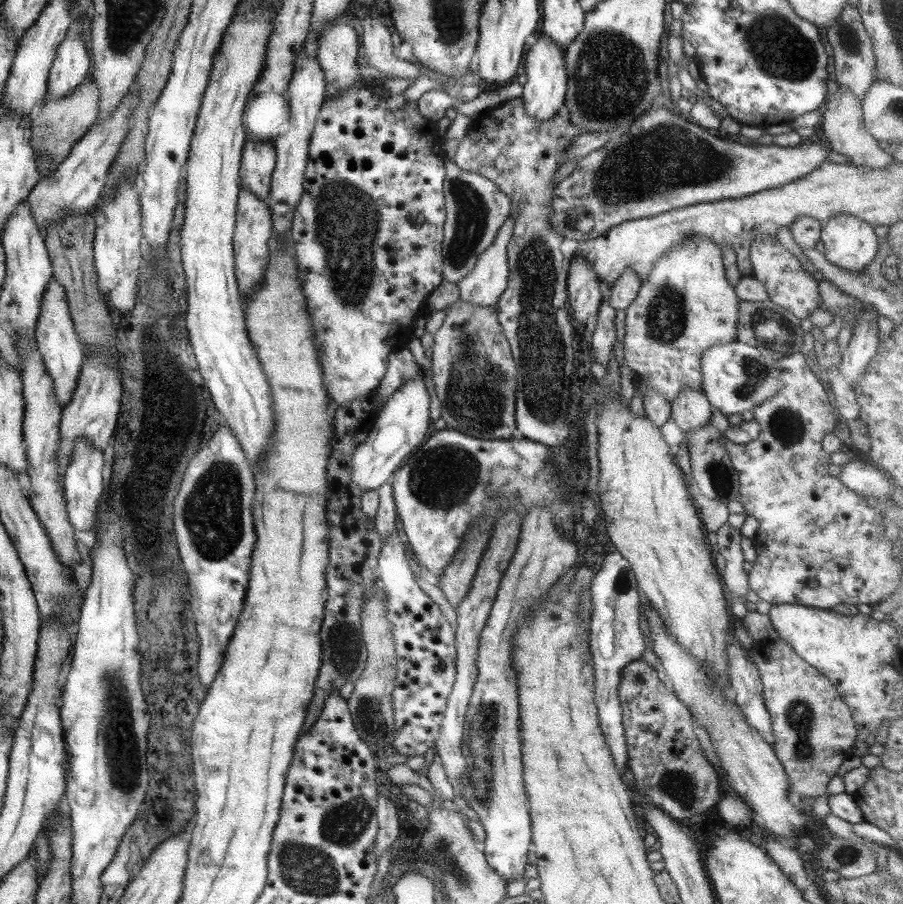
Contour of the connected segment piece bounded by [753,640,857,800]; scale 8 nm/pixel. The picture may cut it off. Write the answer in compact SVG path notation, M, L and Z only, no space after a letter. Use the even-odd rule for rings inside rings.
M783 640L767 644L763 656L753 656L753 662L771 719L771 748L787 775L787 794L795 800L825 794L827 782L851 755L856 740L855 723L848 707L829 679L803 661Z

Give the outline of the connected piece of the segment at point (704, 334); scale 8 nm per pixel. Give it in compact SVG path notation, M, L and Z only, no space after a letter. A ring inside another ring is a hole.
M697 235L683 238L683 242L675 244L651 264L651 270L641 282L637 296L625 308L622 340L625 365L633 375L637 374L646 388L663 394L663 398L669 403L683 386L691 390L702 390L699 362L701 352L707 350L707 346L736 340L738 300L733 287L725 279L719 247L707 238L699 238Z

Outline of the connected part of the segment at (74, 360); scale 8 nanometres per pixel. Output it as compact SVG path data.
M53 278L47 282L47 288L41 296L41 308L39 308L39 316L35 322L34 338L37 342L37 350L41 354L44 372L53 383L57 404L62 409L69 402L71 394L75 390L75 383L80 374L79 368L84 362L84 346L73 328L64 288Z

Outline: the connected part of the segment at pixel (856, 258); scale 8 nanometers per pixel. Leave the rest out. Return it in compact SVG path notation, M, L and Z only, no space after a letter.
M839 212L820 228L825 260L851 274L865 271L877 252L874 228Z

